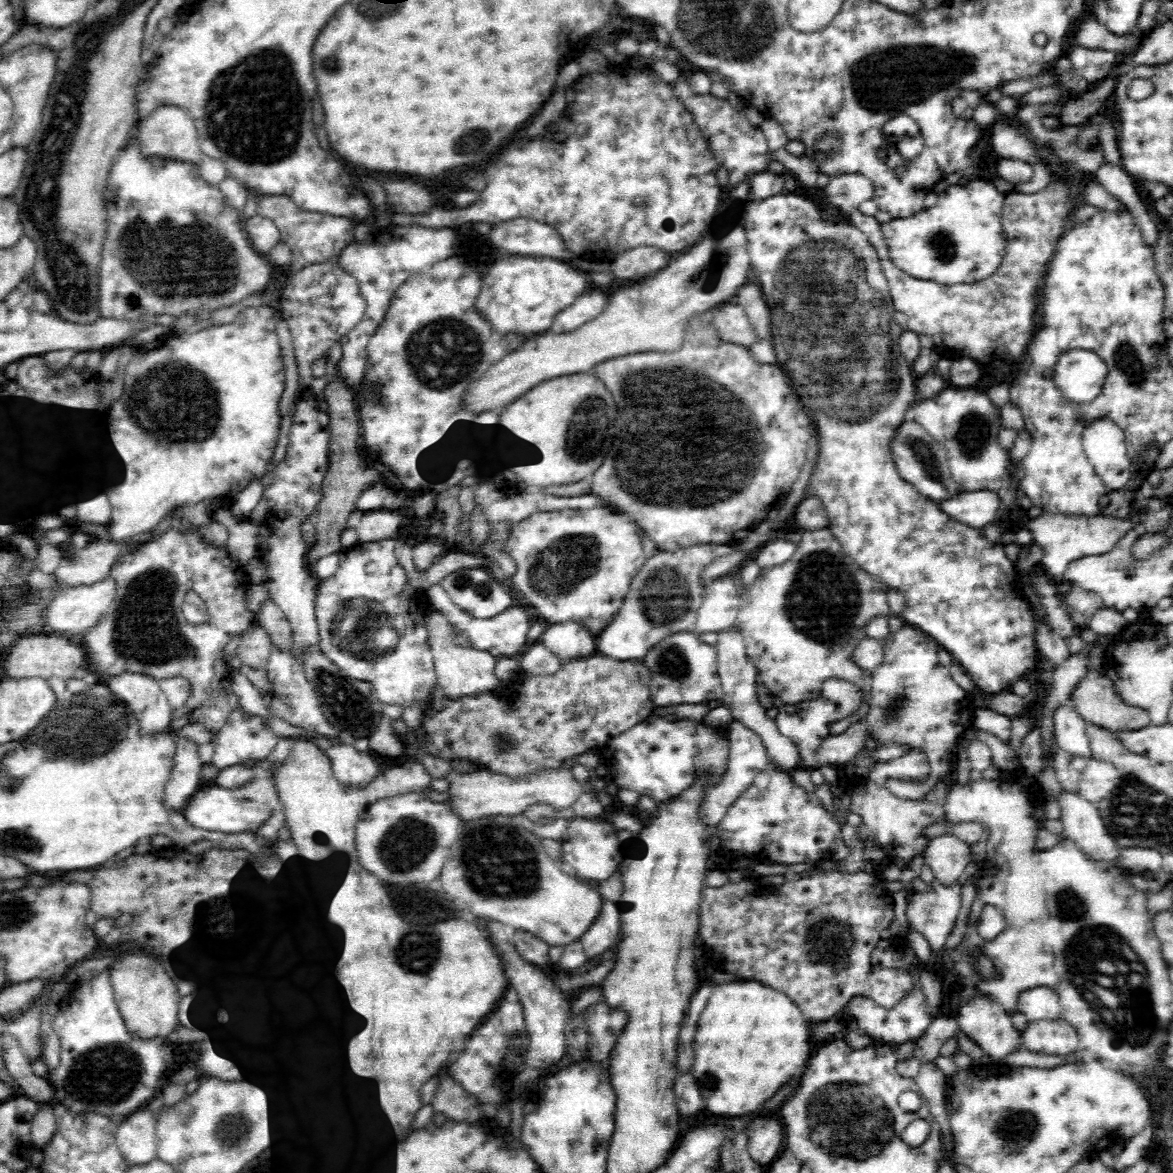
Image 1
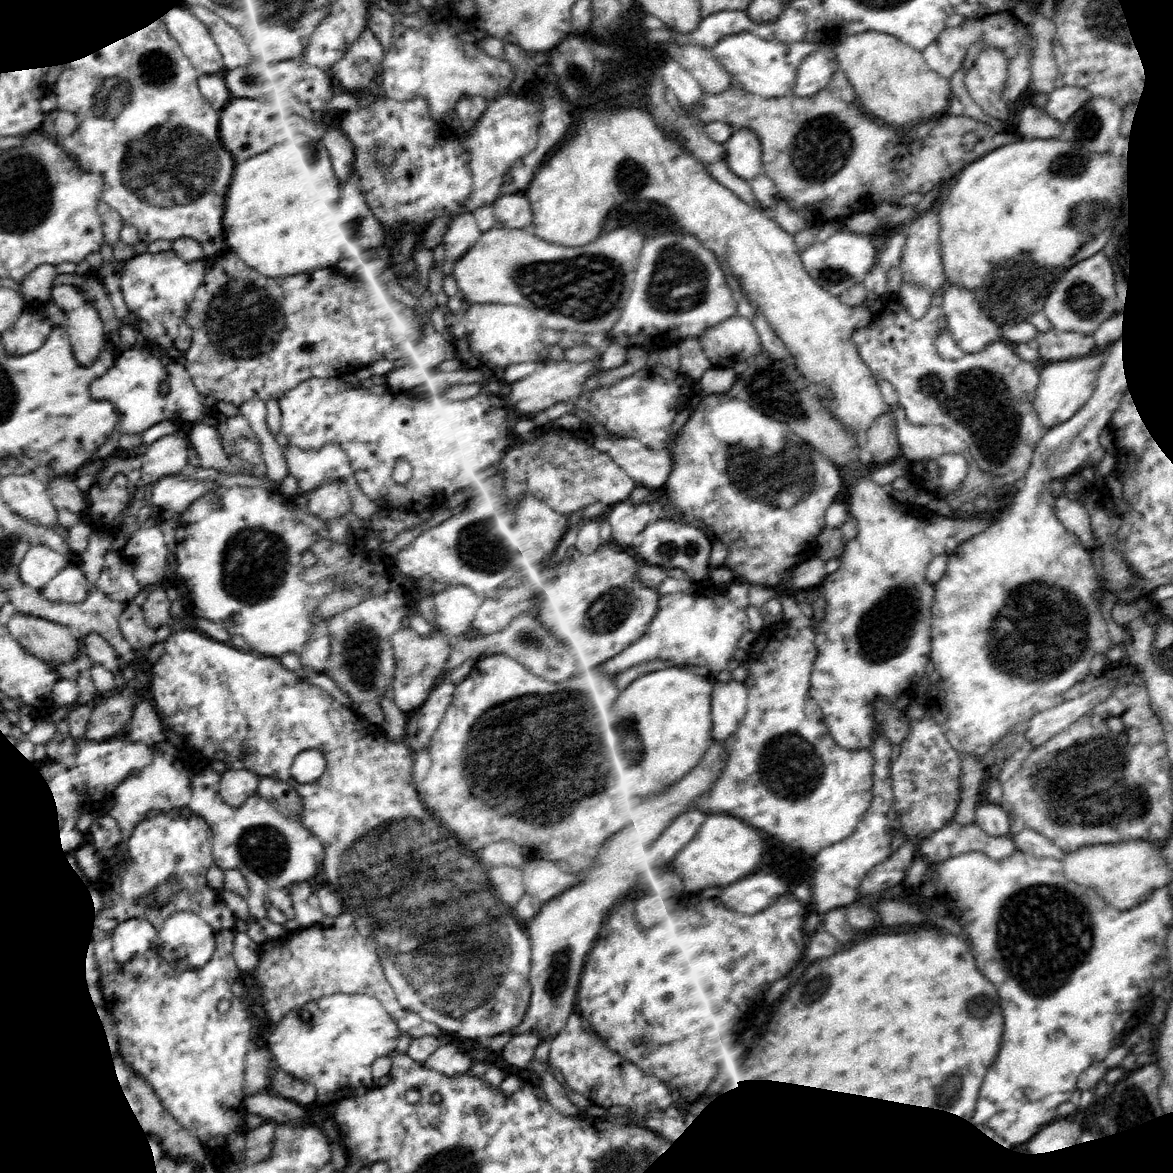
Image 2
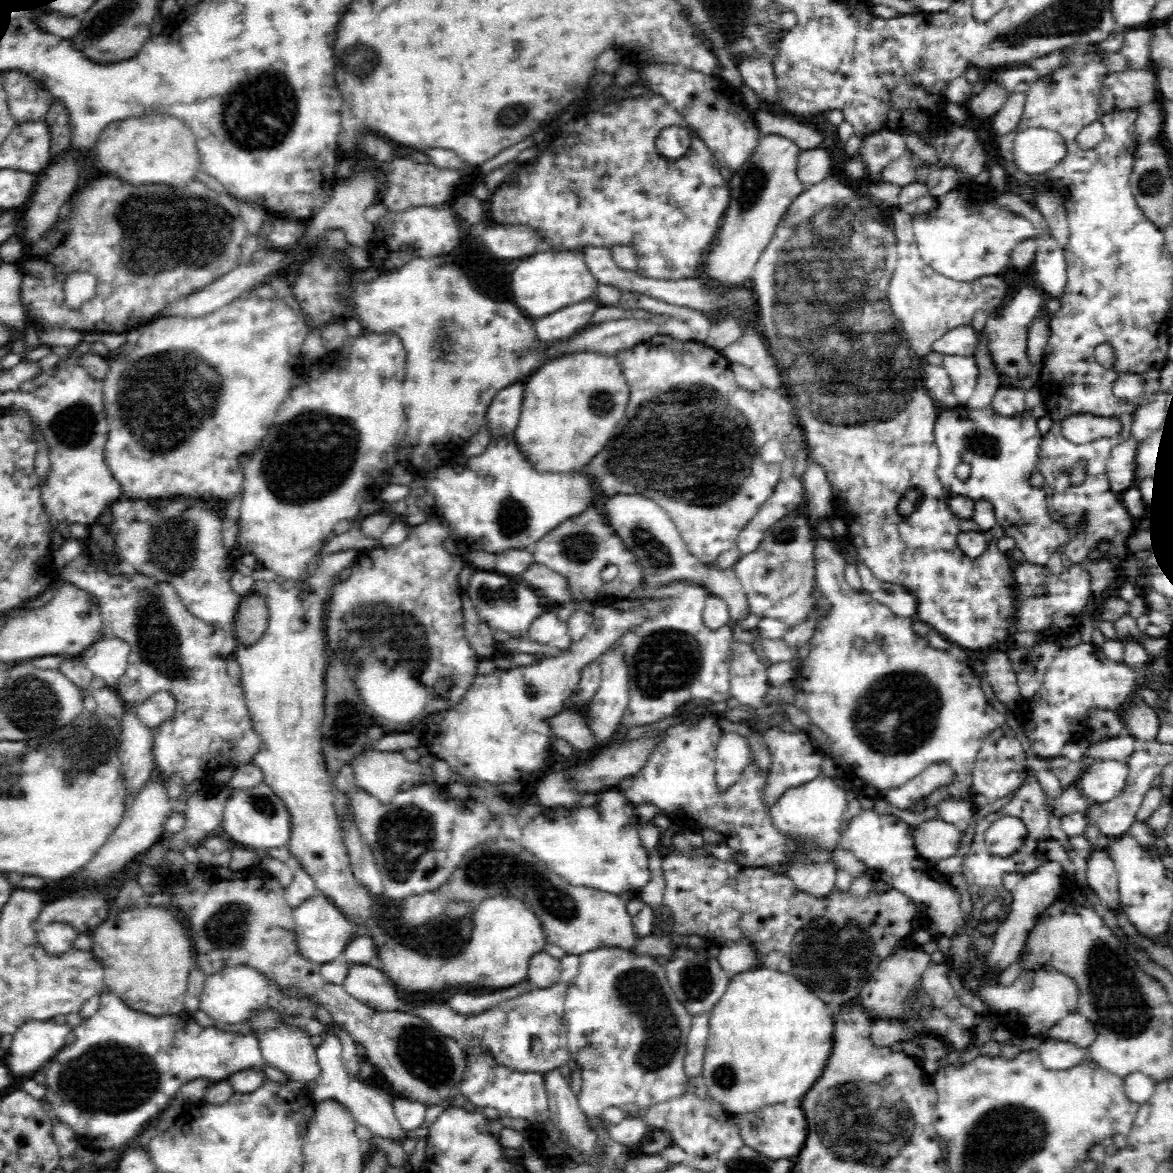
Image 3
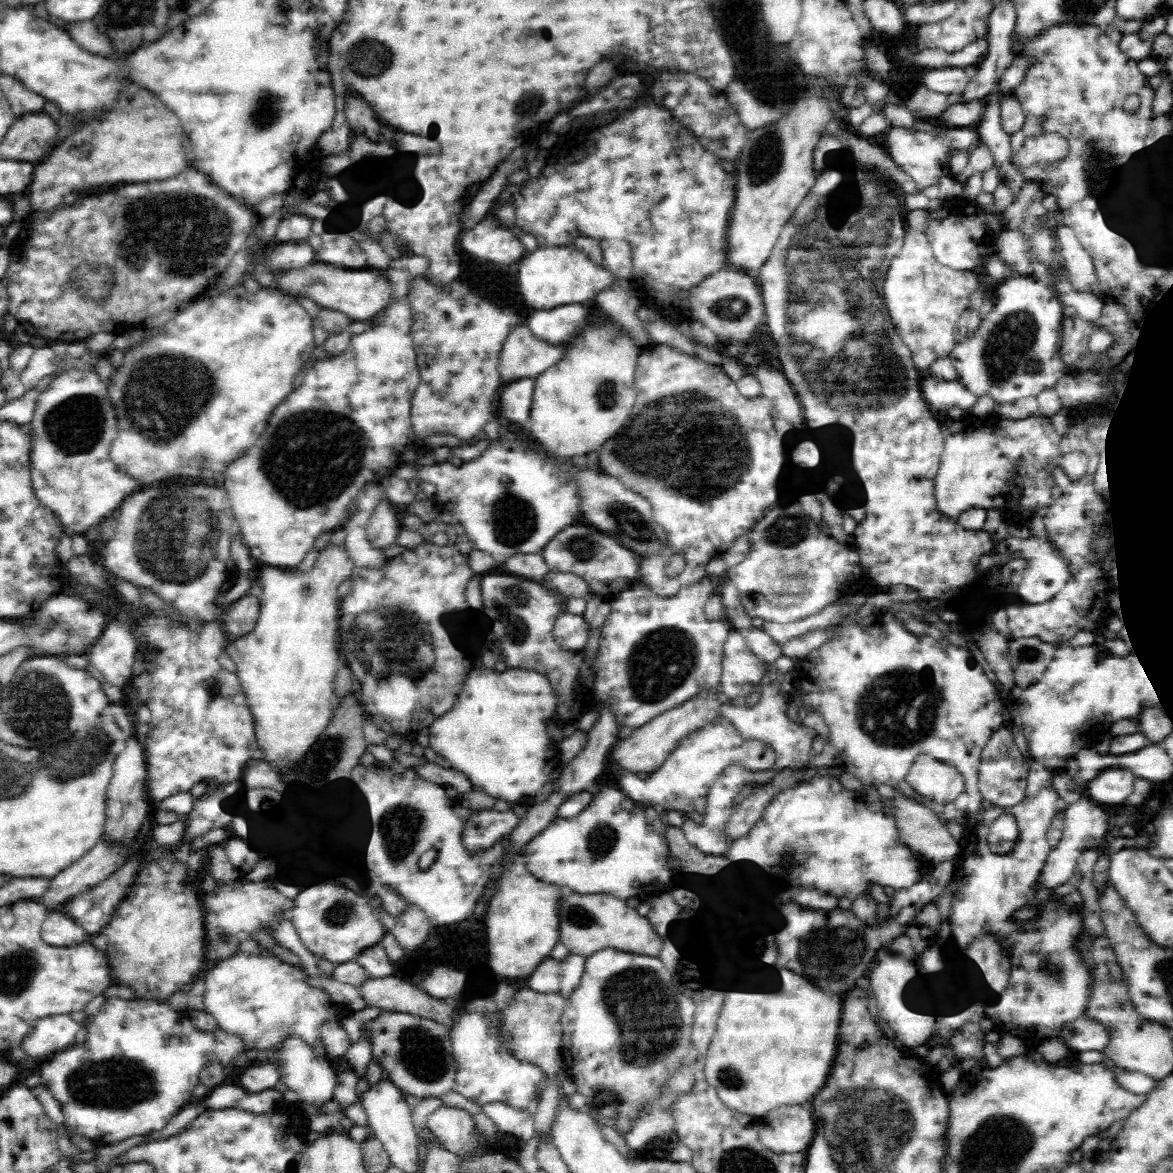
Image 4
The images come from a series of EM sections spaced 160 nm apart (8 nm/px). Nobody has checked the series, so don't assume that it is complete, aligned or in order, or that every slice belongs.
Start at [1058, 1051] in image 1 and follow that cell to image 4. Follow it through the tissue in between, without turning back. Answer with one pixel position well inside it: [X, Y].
[1083, 1035]

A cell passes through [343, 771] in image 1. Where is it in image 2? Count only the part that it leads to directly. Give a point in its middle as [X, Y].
[726, 342]

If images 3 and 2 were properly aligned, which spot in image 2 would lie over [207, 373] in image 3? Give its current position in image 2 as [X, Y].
[1011, 669]

